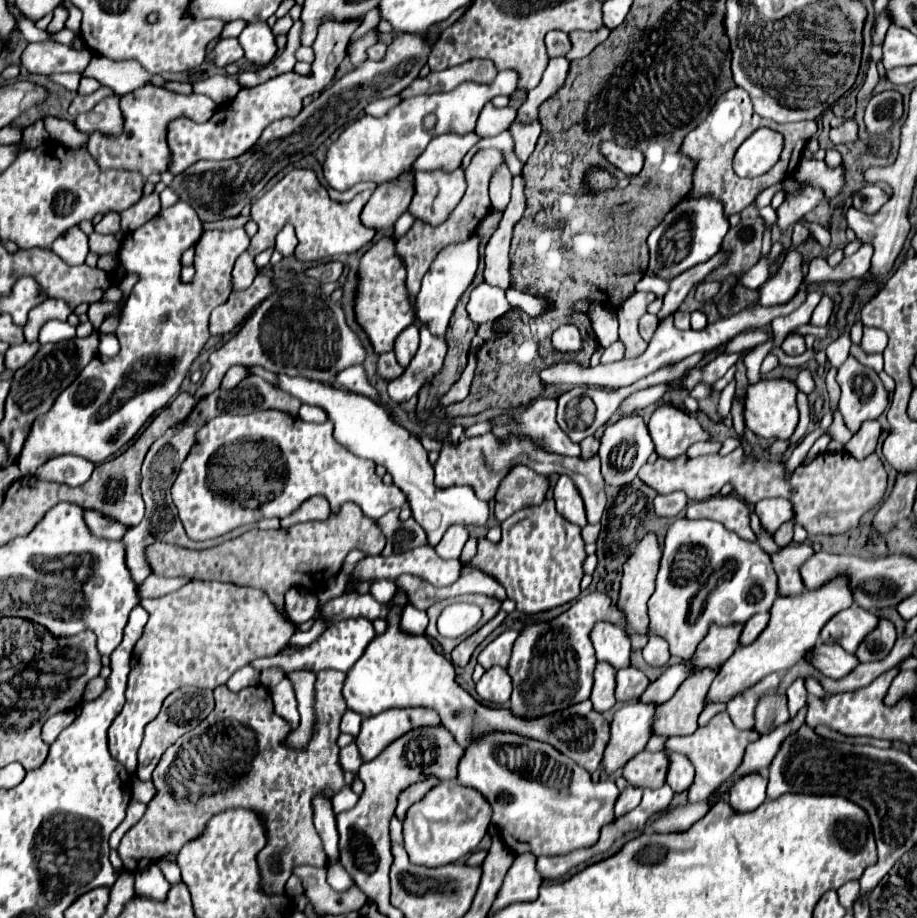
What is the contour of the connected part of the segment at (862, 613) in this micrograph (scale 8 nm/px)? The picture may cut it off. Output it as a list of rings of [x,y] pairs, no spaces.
[[[852,606],[848,612],[840,612],[840,616],[832,616],[832,620],[828,620],[824,632],[820,632],[820,640],[824,644],[840,644],[846,652],[854,654],[864,636],[876,630],[878,622],[880,616],[872,614],[866,608]]]

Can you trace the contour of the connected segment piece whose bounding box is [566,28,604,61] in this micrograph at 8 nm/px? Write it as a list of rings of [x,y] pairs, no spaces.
[[[604,28],[594,32],[570,32],[572,50],[566,54],[569,61],[588,56],[600,42],[604,42]]]

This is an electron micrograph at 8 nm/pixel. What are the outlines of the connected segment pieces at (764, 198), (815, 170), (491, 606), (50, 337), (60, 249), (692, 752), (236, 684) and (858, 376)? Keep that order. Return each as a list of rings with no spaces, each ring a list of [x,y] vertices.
[[[781,182],[763,190],[755,199],[757,209],[761,209],[763,206],[770,205],[773,195],[779,190],[786,192]]]
[[[800,160],[794,178],[802,184],[818,186],[824,192],[824,198],[832,200],[846,186],[846,168],[844,164],[830,168],[824,160]]]
[[[480,596],[480,608],[482,608],[482,618],[480,618],[480,626],[484,626],[484,622],[488,622],[490,618],[496,616],[496,612],[500,610],[500,602],[496,598],[488,598],[488,596]]]
[[[50,320],[42,326],[40,330],[40,344],[46,342],[62,342],[62,340],[70,340],[76,336],[76,328],[70,326],[68,322],[60,322],[60,320]]]
[[[76,226],[64,232],[64,236],[56,238],[52,244],[52,252],[58,254],[66,264],[84,264],[88,254],[88,236]]]
[[[724,712],[716,714],[708,726],[698,728],[694,734],[690,736],[672,736],[664,742],[666,750],[672,752],[680,752],[684,756],[688,756],[688,760],[692,760],[695,768],[694,784],[688,790],[688,800],[690,802],[700,802],[700,800],[708,800],[708,796],[728,778],[732,776],[732,772],[736,772],[744,760],[744,752],[748,748],[750,742],[756,742],[760,738],[760,734],[756,730],[738,730],[730,716]]]
[[[244,666],[236,674],[232,674],[232,678],[226,684],[234,692],[248,688],[248,686],[256,686],[256,684],[260,684],[260,670],[252,668],[252,666]]]
[[[850,356],[838,368],[836,380],[842,388],[840,414],[852,432],[858,432],[864,420],[876,420],[886,410],[888,392],[882,380],[872,368],[860,364],[856,358]]]

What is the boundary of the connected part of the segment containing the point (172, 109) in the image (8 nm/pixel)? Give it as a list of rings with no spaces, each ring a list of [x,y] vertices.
[[[144,84],[142,88],[122,94],[118,96],[114,90],[110,90],[108,86],[100,86],[94,94],[82,96],[78,94],[70,106],[68,106],[68,114],[70,116],[78,116],[82,112],[92,110],[100,100],[108,98],[108,96],[116,96],[120,100],[122,112],[124,112],[124,132],[118,138],[106,138],[100,134],[92,134],[90,136],[90,144],[88,144],[88,152],[90,156],[98,162],[100,170],[130,170],[130,172],[140,172],[144,178],[148,178],[150,174],[158,174],[164,172],[168,168],[168,160],[170,160],[170,150],[166,144],[166,132],[168,132],[168,124],[176,118],[190,118],[194,122],[206,122],[214,112],[216,112],[216,104],[212,98],[204,96],[204,94],[192,94],[192,96],[184,96],[178,92],[172,92],[164,86],[156,86],[156,84]]]

